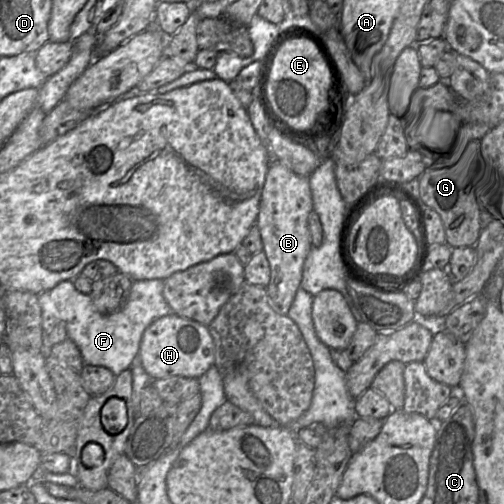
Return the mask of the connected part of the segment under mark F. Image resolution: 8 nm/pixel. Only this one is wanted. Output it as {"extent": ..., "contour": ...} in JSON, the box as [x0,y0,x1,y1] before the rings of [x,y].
{"extent":[38,279,174,376],"contour":[[[162,279],[135,280],[123,306],[103,314],[95,309],[89,295],[75,288],[72,280],[61,281],[38,296],[43,331],[48,334],[58,321],[64,321],[67,337],[79,348],[84,365],[104,366],[117,376],[137,361],[145,329],[155,320],[174,314],[163,297],[163,288]]]}

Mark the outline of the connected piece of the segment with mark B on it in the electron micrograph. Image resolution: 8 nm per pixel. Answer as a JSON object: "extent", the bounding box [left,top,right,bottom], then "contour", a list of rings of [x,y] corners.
{"extent":[256,160,313,315],"contour":[[[278,160],[271,161],[261,195],[256,224],[260,230],[263,251],[270,266],[270,280],[266,292],[271,307],[280,315],[287,315],[301,285],[305,259],[312,248],[308,216],[313,210],[309,177],[289,170]]]}

